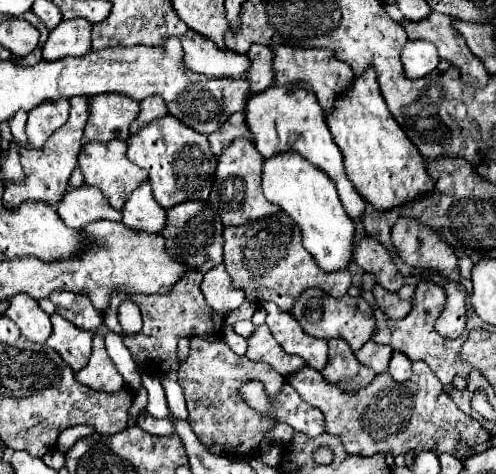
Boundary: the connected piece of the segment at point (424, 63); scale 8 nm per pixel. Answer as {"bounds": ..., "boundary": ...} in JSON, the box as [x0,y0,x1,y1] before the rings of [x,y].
{"bounds":[402,41,440,79],"boundary":[[[408,41],[402,49],[404,71],[410,79],[420,79],[436,69],[440,63],[434,43],[428,41]]]}

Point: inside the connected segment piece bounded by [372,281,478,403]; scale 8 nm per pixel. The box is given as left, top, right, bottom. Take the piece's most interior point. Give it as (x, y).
(415, 336)

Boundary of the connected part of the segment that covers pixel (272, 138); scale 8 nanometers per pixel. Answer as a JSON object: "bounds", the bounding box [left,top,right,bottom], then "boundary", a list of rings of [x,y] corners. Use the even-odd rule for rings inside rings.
{"bounds":[246,87,366,219],"boundary":[[[270,87],[268,91],[262,91],[258,95],[252,95],[246,103],[246,123],[254,135],[254,143],[258,151],[270,159],[284,151],[296,151],[306,161],[322,169],[336,185],[340,201],[348,213],[350,219],[360,219],[364,215],[366,201],[358,195],[354,185],[348,181],[342,165],[342,153],[338,145],[334,143],[328,125],[324,109],[316,103],[316,97],[308,89],[300,87]]]}

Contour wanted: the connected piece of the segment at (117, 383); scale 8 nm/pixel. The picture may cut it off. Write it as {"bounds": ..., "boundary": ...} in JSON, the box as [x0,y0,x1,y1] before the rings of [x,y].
{"bounds":[76,333,124,393],"boundary":[[[96,333],[94,335],[94,347],[92,347],[92,357],[84,369],[76,373],[76,379],[96,391],[108,391],[114,393],[120,387],[124,387],[122,375],[116,371],[112,359],[106,353],[104,347],[104,335]]]}

